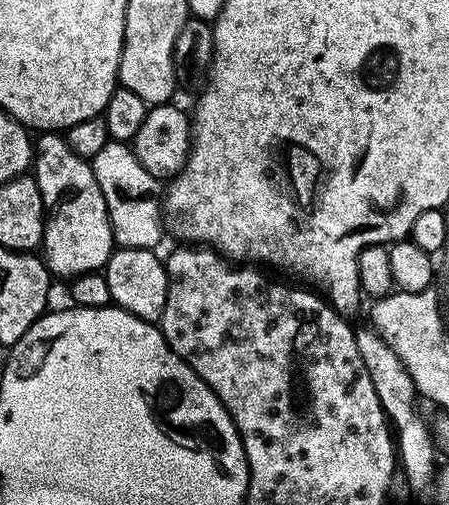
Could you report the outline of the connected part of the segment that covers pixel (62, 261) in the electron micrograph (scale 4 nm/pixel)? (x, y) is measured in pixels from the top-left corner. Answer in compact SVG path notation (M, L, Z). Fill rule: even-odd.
M46 132L37 135L34 140L34 175L38 190L42 190L42 202L47 219L44 222L44 242L42 256L46 261L49 273L53 277L71 278L87 272L98 272L107 264L114 251L112 224L108 220L106 198L98 186L91 163L83 160L70 150L67 139L60 132Z

